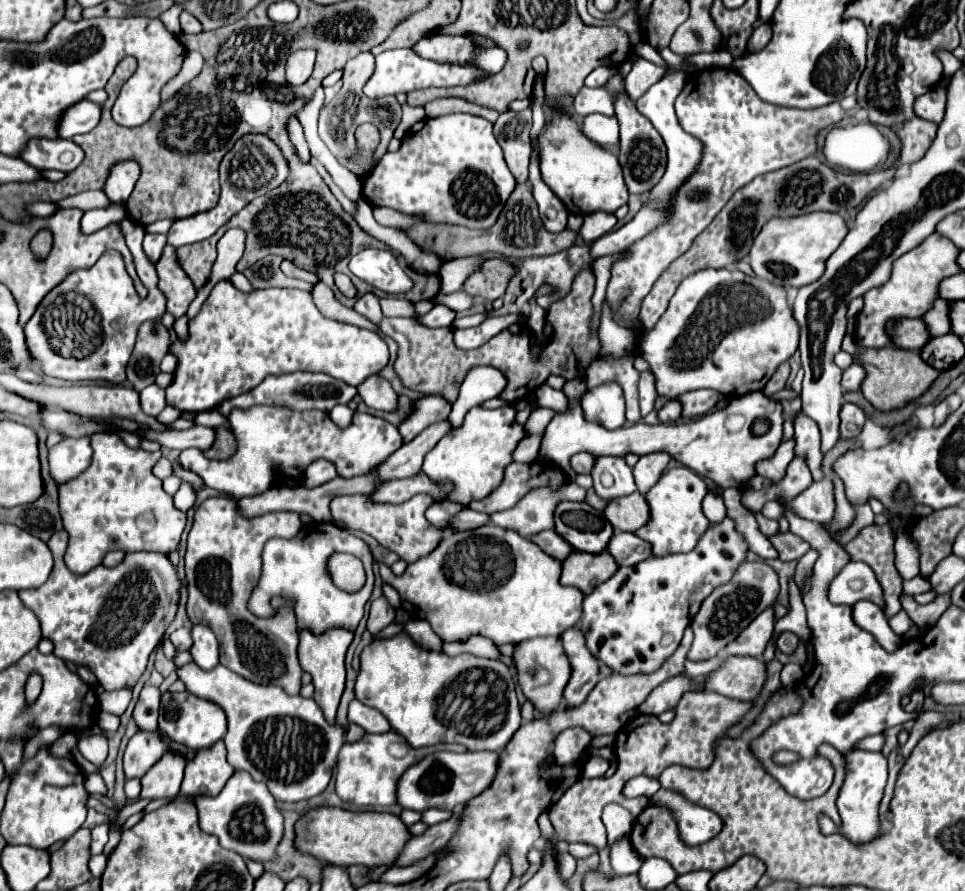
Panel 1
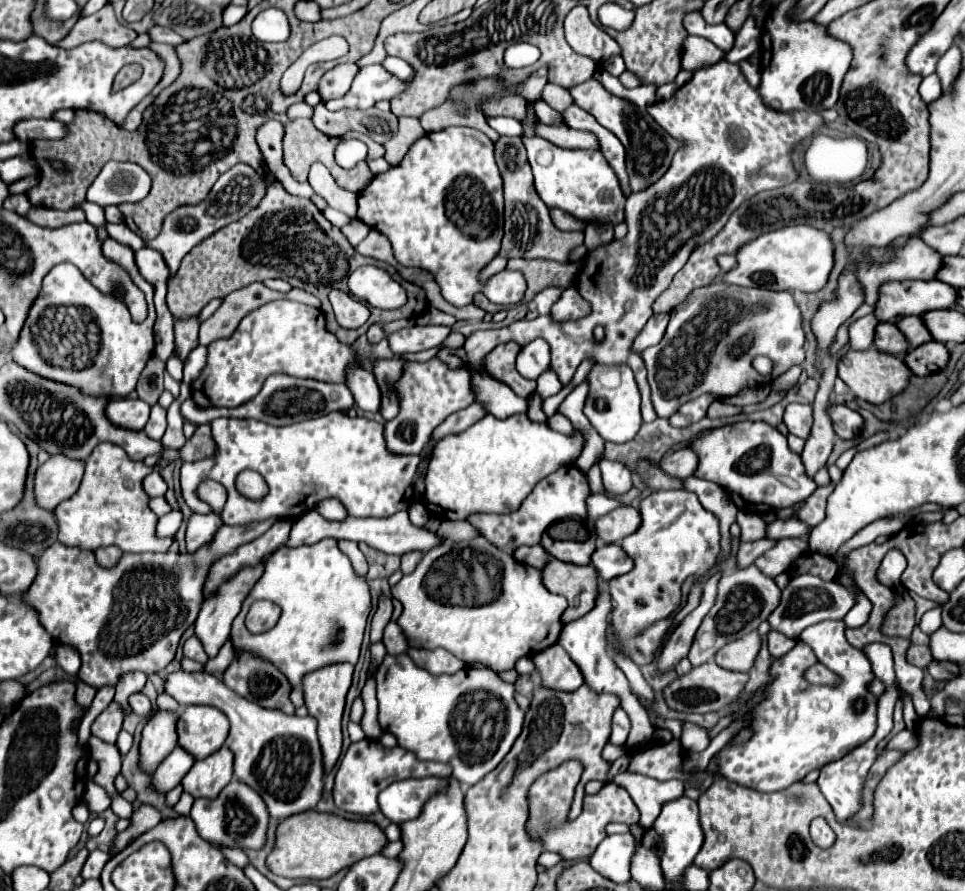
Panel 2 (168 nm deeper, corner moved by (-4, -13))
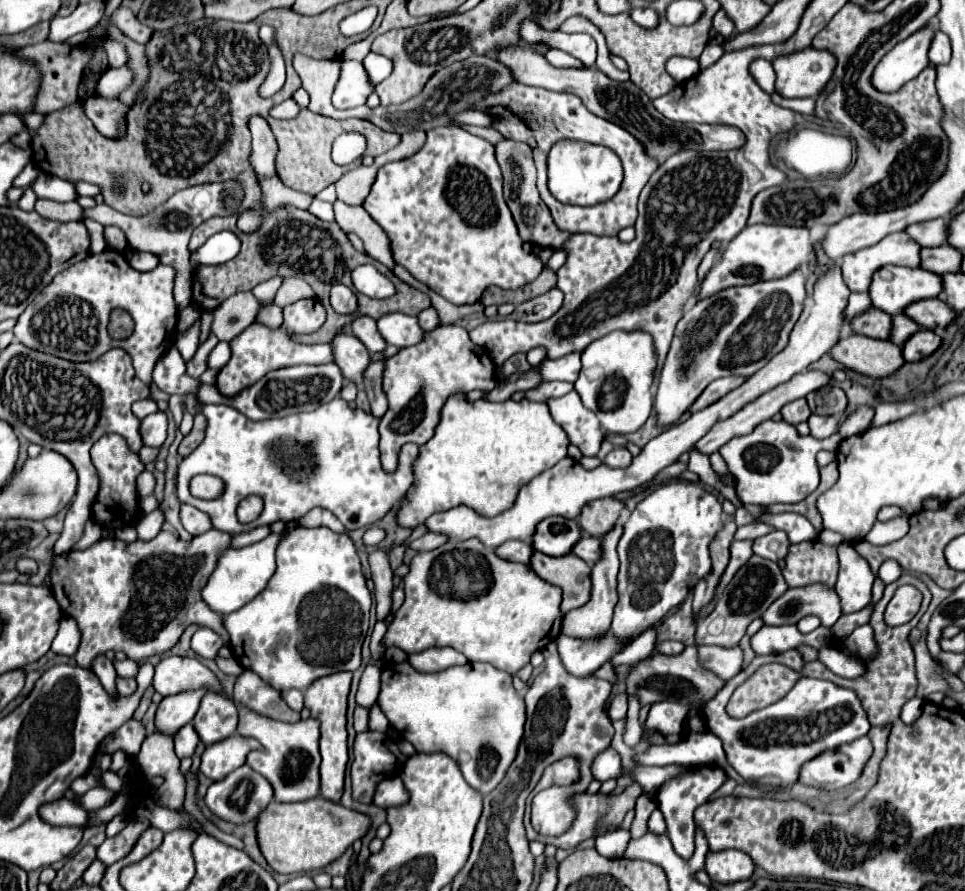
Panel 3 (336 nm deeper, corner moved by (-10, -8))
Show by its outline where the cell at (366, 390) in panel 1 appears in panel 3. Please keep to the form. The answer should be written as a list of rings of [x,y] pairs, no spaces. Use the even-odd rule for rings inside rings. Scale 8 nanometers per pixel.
[[[337,332],[329,342],[333,350],[333,360],[341,368],[345,380],[363,384],[363,372],[369,366],[369,352],[363,342],[359,342],[349,332]]]

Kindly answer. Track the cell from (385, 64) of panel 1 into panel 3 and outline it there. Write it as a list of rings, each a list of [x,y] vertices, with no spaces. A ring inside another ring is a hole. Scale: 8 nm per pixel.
[[[341,58],[341,74],[333,90],[333,106],[339,110],[361,106],[365,104],[371,92],[373,86],[367,84],[367,74],[363,72],[363,64]]]

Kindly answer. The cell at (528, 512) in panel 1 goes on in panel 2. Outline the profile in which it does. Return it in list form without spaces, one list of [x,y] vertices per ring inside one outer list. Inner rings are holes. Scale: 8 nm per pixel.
[[[605,493],[587,497],[587,517],[589,517],[591,521],[597,521],[599,517],[607,515],[607,513],[613,511],[615,507],[619,507],[619,503],[617,503],[615,499],[611,499],[609,495],[605,495]]]

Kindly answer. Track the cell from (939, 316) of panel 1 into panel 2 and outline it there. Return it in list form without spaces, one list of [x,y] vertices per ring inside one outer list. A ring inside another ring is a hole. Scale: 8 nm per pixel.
[[[917,315],[903,317],[897,323],[897,327],[905,333],[905,337],[909,337],[909,347],[911,349],[919,347],[919,345],[923,345],[923,343],[927,343],[927,341],[933,339],[931,333],[929,333],[929,329],[927,329],[927,325],[925,325],[925,321],[921,317],[917,317]]]

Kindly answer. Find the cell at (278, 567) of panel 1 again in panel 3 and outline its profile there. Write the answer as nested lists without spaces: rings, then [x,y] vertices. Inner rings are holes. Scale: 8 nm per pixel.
[[[293,528],[277,544],[277,568],[279,574],[273,574],[267,588],[255,600],[221,616],[237,662],[277,690],[299,688],[301,692],[317,678],[357,670],[361,664],[361,644],[369,628],[371,594],[351,538],[329,528]]]

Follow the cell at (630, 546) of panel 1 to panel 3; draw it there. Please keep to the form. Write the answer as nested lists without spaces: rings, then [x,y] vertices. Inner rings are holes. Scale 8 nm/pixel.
[[[581,536],[581,540],[573,546],[575,556],[579,556],[581,560],[585,560],[589,566],[595,564],[595,560],[599,560],[599,538],[591,538],[591,536]]]

